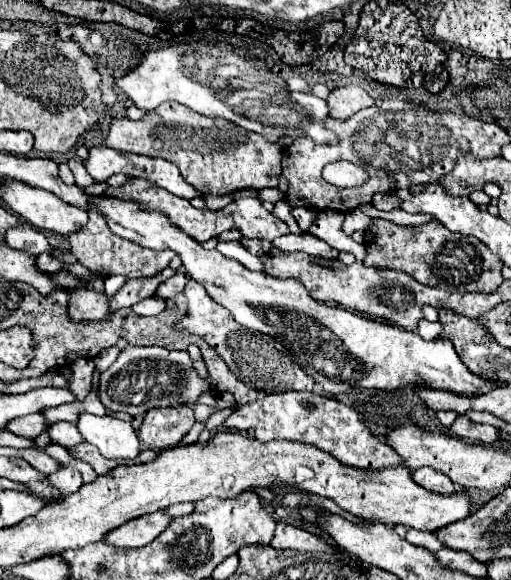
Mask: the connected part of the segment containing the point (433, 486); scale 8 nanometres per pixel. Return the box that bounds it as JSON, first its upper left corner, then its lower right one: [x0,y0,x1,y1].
[412,468,454,496]

